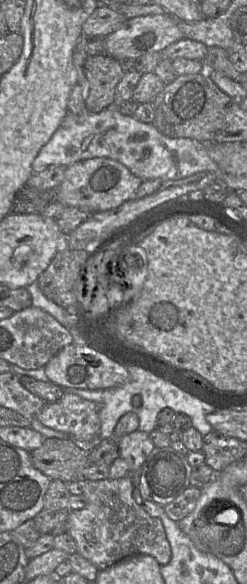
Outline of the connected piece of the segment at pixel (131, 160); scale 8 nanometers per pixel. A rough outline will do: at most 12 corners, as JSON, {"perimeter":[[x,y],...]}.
{"perimeter":[[116,106],[78,114],[32,162],[107,157],[144,180],[217,172],[207,144]]}

